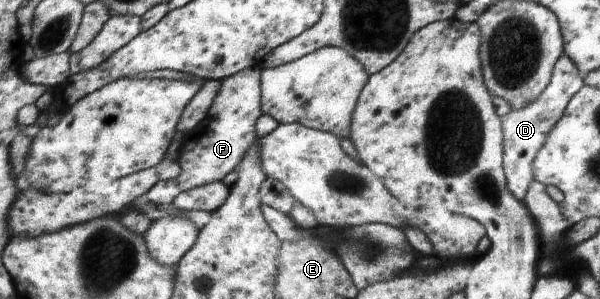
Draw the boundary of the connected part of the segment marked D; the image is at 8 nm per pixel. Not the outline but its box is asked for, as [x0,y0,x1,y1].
[502,55,584,201]

